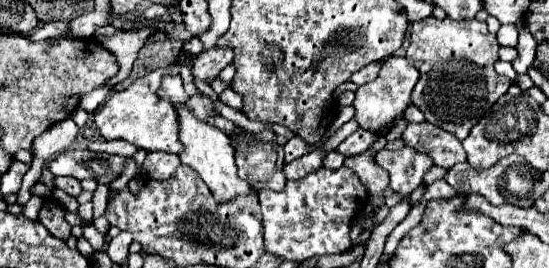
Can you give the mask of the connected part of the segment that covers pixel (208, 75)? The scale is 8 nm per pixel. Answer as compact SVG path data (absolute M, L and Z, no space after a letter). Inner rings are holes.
M214 47L196 57L192 75L202 81L212 81L232 59L234 59L234 51L230 47Z

